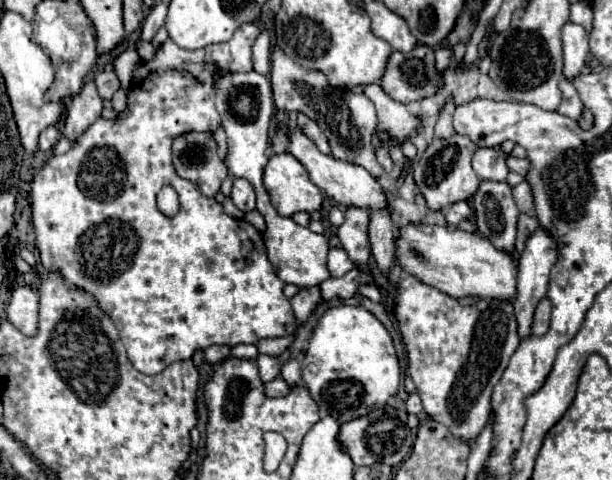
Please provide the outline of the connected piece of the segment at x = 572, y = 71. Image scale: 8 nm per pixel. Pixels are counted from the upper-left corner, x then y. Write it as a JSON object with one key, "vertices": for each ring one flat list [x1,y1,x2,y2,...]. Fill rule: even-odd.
{"vertices":[[567,23,563,27,563,55,565,55,563,73,569,81,573,81,577,75,581,75,587,53,589,53,587,31,581,25]]}

